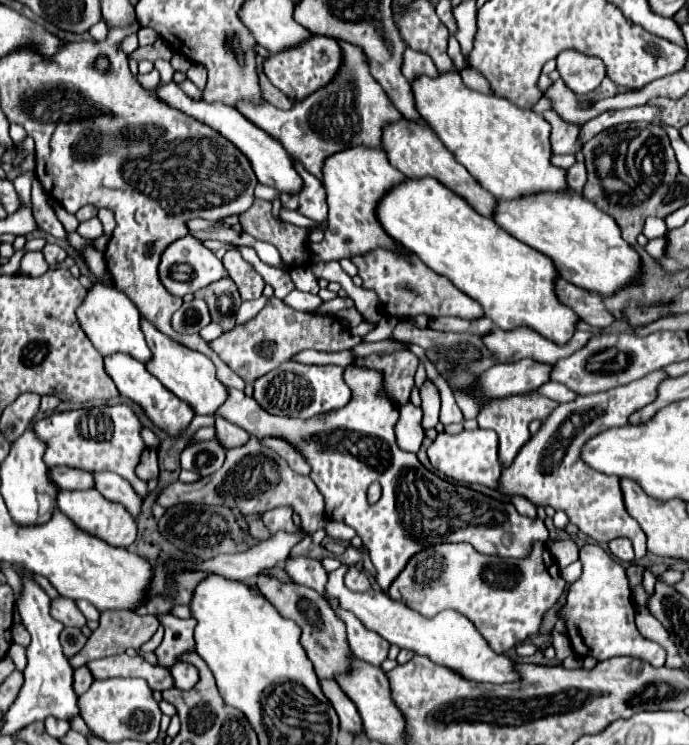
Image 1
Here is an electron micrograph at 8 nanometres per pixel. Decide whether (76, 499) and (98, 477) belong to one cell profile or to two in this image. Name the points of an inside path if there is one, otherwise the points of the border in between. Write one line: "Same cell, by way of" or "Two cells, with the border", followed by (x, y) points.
Two cells, with the border (93, 487), (107, 500), (122, 504), (129, 511), (129, 514), (132, 514), (133, 518), (136, 519)

